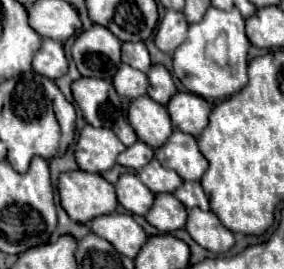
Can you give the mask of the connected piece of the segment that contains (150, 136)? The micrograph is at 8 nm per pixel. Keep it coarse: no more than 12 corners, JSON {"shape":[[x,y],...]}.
{"shape":[[134,99],[128,121],[152,149],[172,135],[166,107]]}

